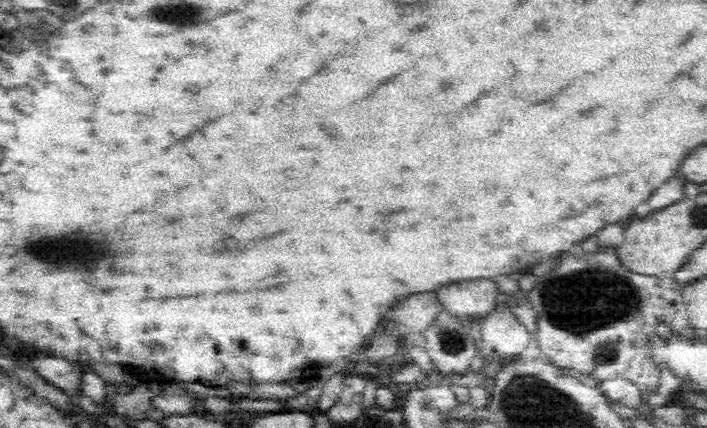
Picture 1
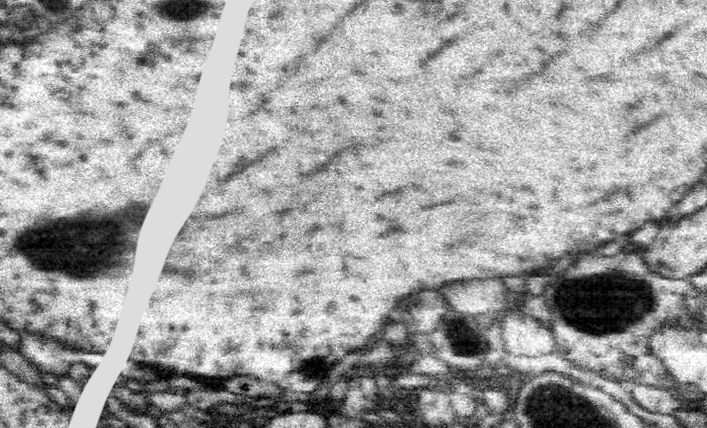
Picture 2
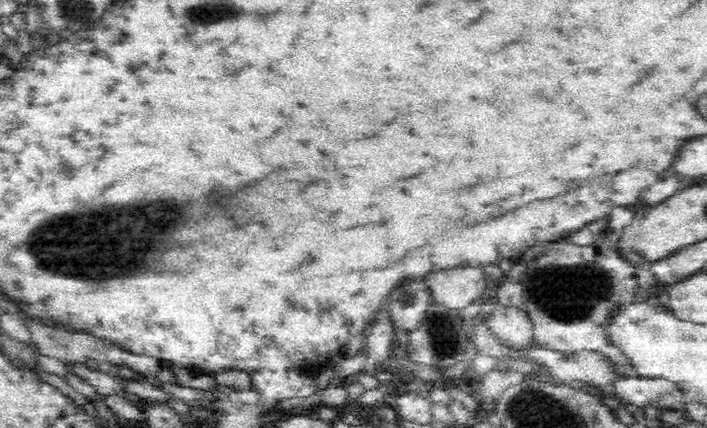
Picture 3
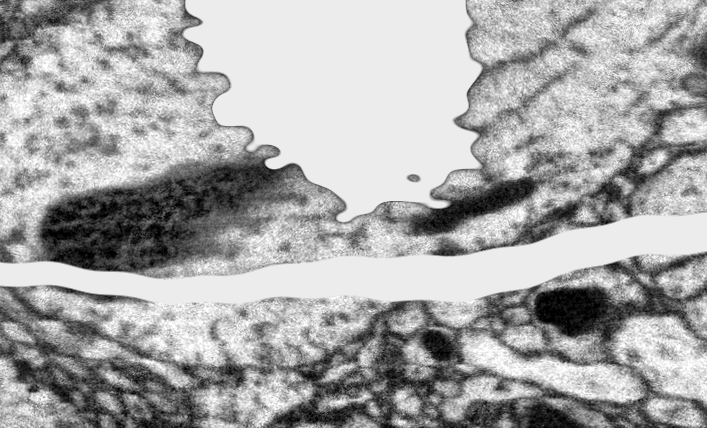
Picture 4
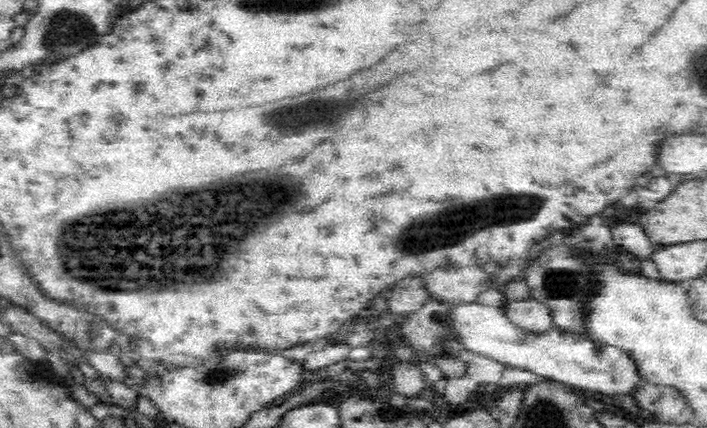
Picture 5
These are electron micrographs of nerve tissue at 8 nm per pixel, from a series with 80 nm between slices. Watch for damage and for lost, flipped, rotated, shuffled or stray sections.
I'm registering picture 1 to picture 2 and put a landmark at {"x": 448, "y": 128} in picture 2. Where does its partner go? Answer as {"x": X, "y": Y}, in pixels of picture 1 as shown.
{"x": 433, "y": 124}

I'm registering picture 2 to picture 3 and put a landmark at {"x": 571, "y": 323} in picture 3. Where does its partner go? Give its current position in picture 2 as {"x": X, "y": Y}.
{"x": 599, "y": 330}

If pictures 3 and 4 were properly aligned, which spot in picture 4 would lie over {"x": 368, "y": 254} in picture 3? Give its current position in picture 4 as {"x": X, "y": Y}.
{"x": 369, "y": 244}

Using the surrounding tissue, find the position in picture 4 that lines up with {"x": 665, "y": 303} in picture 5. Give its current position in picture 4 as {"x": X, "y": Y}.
{"x": 667, "y": 321}

